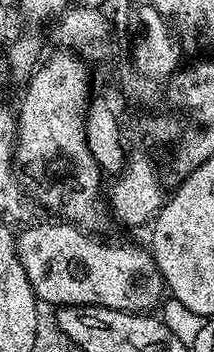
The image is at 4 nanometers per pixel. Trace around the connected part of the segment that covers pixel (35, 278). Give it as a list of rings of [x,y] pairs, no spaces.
[[[48,220],[42,226],[32,226],[19,231],[18,253],[20,263],[41,303],[49,302],[52,308],[61,306],[109,306],[115,310],[129,312],[152,312],[165,301],[166,287],[160,269],[151,253],[128,242],[99,242],[96,236],[85,232],[79,226],[63,220]]]

